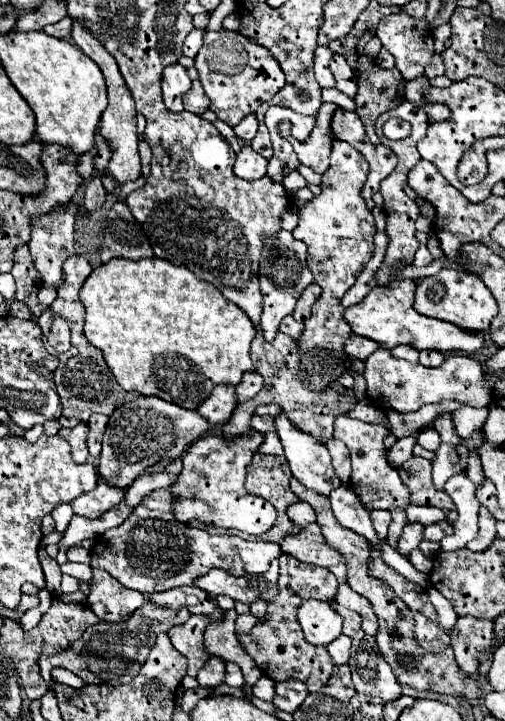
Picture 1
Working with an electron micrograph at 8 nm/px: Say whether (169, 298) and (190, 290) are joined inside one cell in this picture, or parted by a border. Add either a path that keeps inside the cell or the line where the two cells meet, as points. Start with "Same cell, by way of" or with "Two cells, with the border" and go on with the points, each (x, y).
Same cell, by way of (180, 293)

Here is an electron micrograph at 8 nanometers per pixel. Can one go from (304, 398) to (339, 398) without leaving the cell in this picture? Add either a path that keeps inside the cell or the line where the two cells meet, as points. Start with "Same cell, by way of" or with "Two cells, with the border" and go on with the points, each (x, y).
Same cell, by way of (322, 401)

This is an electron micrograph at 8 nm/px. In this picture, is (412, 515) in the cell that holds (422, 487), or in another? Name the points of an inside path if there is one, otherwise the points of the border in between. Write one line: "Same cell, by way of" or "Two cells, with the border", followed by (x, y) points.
Two cells, with the border (410, 504), (414, 506), (429, 506), (441, 509), (441, 511), (445, 514), (446, 520)

